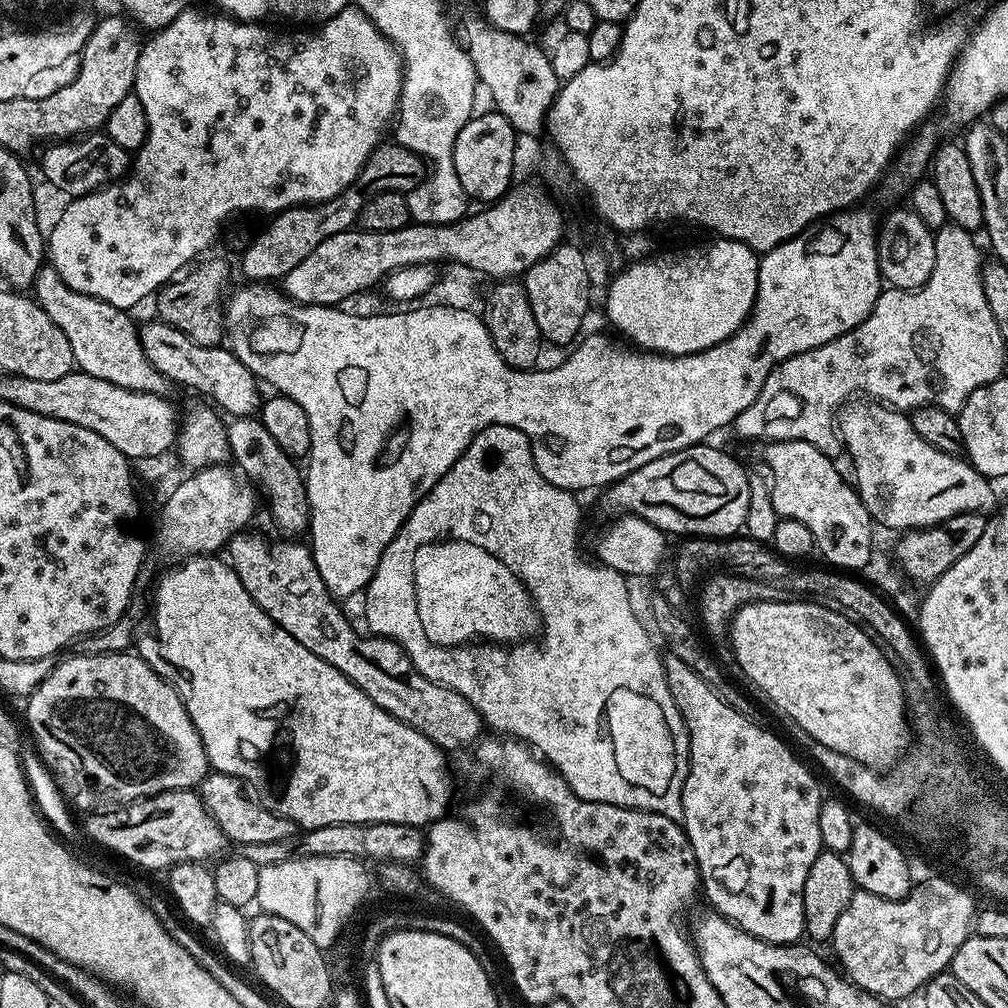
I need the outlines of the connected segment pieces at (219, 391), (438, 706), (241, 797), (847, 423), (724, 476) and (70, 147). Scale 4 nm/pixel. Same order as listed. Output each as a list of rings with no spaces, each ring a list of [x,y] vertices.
[[[163,322],[148,324],[139,329],[140,345],[153,366],[173,385],[181,384],[184,388],[193,388],[204,396],[209,396],[211,403],[221,413],[229,417],[251,416],[262,403],[261,385],[256,375],[238,359],[227,347],[211,348],[198,346],[198,342],[190,342],[186,334],[174,330]]]
[[[253,530],[237,532],[232,536],[226,545],[227,563],[238,574],[242,586],[246,586],[246,594],[254,598],[254,602],[271,618],[290,638],[302,642],[310,654],[318,654],[322,662],[330,662],[334,670],[338,670],[358,690],[362,690],[382,710],[386,710],[394,718],[398,718],[406,726],[418,730],[418,734],[426,734],[430,742],[445,750],[451,748],[464,748],[475,745],[481,739],[482,721],[478,710],[458,690],[450,690],[445,684],[430,682],[414,666],[414,662],[404,651],[398,642],[387,640],[384,636],[373,636],[363,634],[344,617],[344,612],[339,608],[337,597],[330,594],[326,582],[322,582],[322,574],[318,574],[318,566],[314,566],[311,547],[307,543],[297,542],[292,538],[279,538],[280,540],[267,540],[259,536]]]
[[[215,770],[209,771],[208,777],[199,784],[198,791],[214,822],[218,822],[225,837],[231,843],[233,840],[237,846],[254,842],[282,842],[296,835],[298,831],[297,825],[291,820],[287,820],[277,812],[271,812],[270,809],[253,799],[246,791],[245,785],[236,776],[227,776]]]
[[[872,398],[853,399],[845,403],[838,413],[838,435],[856,467],[854,487],[877,525],[885,524],[888,528],[899,530],[933,528],[960,512],[988,514],[992,507],[997,507],[993,481],[973,468],[967,459],[951,456],[930,446],[926,438],[917,434],[911,419],[903,411]]]
[[[708,442],[692,444],[689,448],[671,452],[662,458],[654,458],[654,462],[646,462],[646,466],[638,466],[638,470],[607,485],[603,493],[605,506],[613,508],[616,514],[642,518],[665,534],[673,532],[676,538],[727,538],[737,535],[744,528],[746,510],[750,510],[750,472],[734,457],[727,456],[722,449],[711,448],[710,445]]]
[[[100,130],[87,136],[52,142],[45,148],[48,149],[40,160],[40,168],[44,171],[45,178],[58,191],[65,192],[65,197],[68,198],[97,192],[104,185],[121,179],[130,168],[130,154],[127,150],[118,146],[118,142],[114,142]]]

